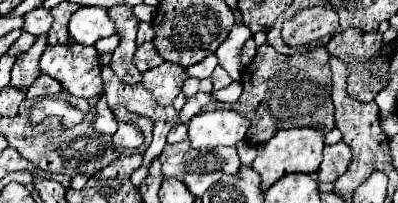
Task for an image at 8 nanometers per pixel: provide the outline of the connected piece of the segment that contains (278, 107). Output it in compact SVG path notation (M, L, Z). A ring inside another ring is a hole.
M272 45L258 47L258 53L250 65L242 71L242 97L236 103L212 103L202 107L200 113L231 109L250 121L246 141L262 145L272 139L280 129L312 127L322 133L334 129L334 109L330 99L330 53L326 47L310 47L294 55L282 55Z

